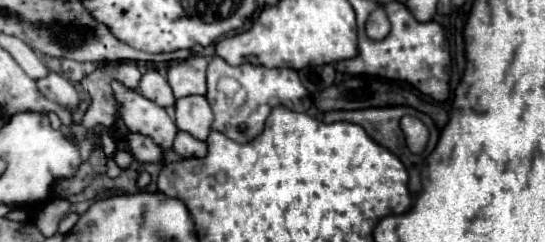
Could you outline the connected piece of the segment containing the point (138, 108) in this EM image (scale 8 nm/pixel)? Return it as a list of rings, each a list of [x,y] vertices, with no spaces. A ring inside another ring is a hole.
[[[133,91],[133,95],[121,95],[121,121],[131,133],[147,135],[165,149],[171,149],[179,131],[167,111],[145,99],[139,91]]]

